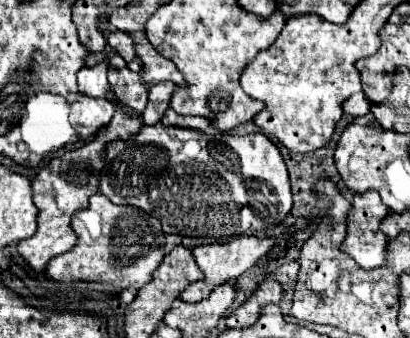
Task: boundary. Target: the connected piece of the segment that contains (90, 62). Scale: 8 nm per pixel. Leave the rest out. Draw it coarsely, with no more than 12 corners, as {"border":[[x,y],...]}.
{"border":[[111,49],[89,53],[85,67],[107,59],[115,101],[141,113],[149,87]]}

